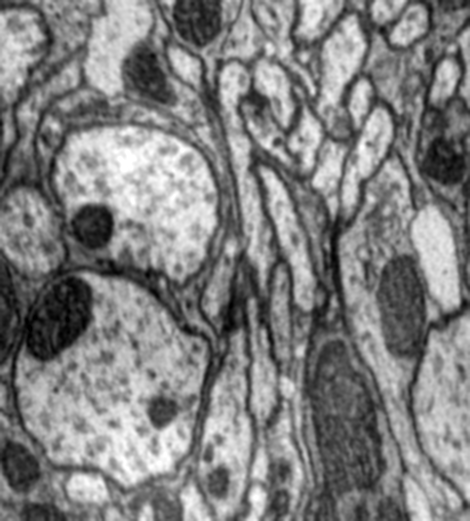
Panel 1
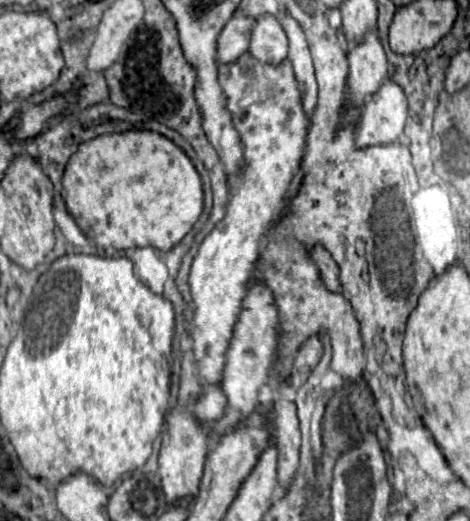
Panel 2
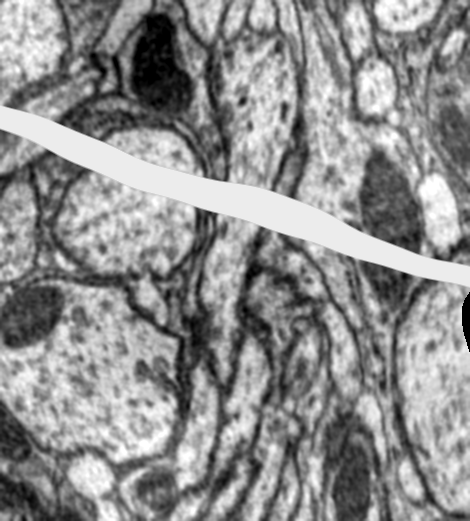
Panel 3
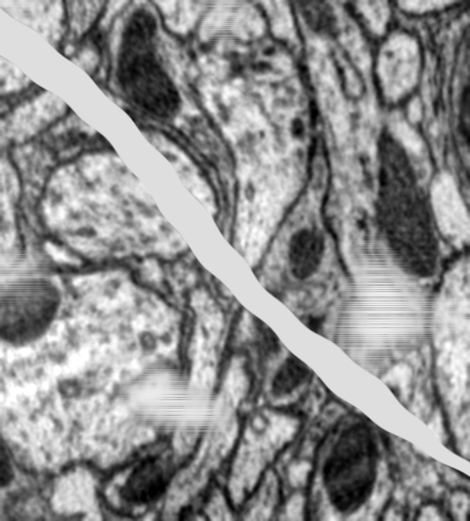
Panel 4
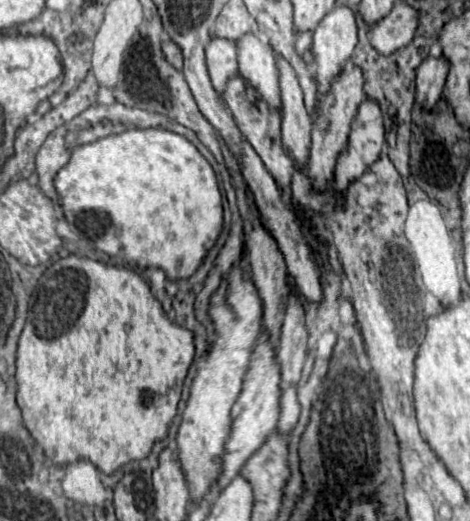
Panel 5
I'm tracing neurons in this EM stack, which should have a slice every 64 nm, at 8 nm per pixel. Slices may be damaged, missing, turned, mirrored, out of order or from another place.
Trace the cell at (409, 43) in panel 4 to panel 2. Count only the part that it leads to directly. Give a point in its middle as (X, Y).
(383, 117)

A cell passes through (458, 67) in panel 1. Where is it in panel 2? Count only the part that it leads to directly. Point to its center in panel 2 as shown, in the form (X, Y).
(462, 70)

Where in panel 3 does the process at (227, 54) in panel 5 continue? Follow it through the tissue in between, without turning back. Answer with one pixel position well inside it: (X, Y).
(235, 20)

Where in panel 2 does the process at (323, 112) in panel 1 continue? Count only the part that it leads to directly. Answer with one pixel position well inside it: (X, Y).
(359, 13)

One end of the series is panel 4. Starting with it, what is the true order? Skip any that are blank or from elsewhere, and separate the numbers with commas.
4, 3, 2, 5, 1

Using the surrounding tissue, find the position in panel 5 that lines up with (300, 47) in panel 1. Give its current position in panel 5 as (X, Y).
(291, 43)

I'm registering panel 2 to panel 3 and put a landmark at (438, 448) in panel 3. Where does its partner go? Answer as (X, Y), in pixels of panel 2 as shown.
(453, 415)

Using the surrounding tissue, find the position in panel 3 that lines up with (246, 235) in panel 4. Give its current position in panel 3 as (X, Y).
(221, 259)

